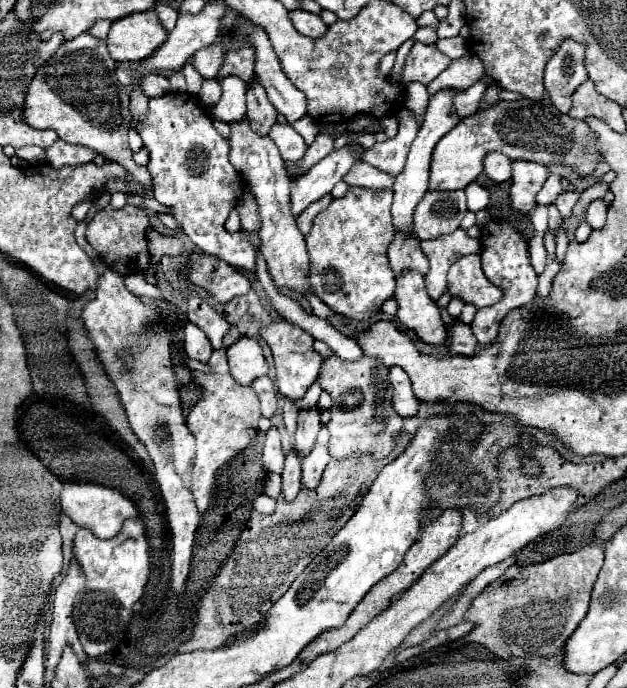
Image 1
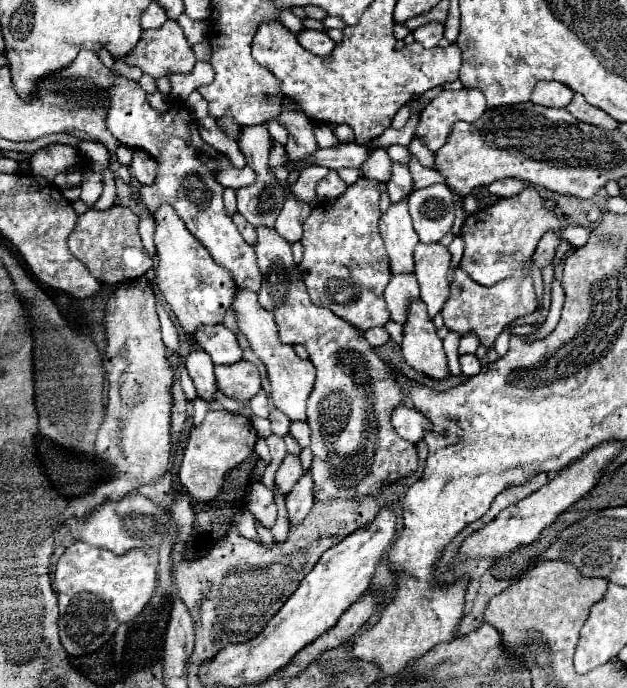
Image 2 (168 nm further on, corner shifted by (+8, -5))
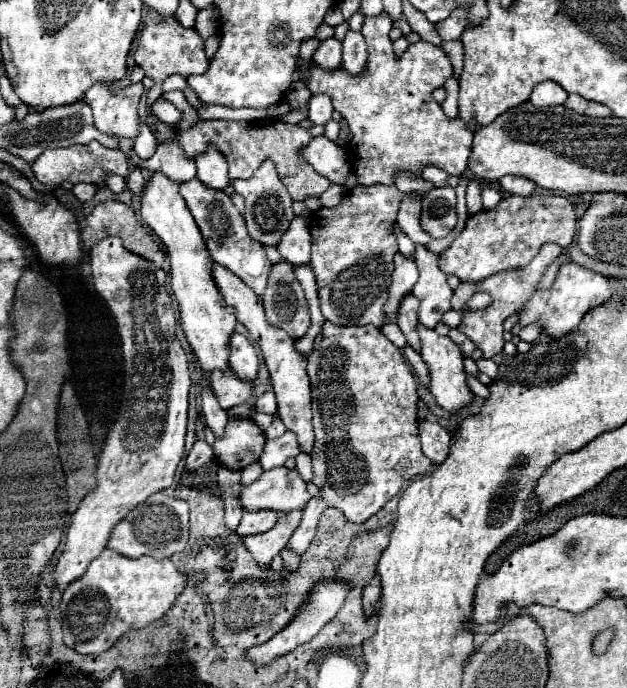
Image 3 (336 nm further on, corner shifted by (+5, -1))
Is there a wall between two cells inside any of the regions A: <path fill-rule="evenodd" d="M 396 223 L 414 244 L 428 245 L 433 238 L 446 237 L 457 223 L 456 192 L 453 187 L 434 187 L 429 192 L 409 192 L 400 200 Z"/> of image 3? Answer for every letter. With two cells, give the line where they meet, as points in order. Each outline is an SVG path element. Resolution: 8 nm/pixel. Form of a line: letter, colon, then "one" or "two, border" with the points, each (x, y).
A: two, border (422, 195), (419, 223), (432, 238)

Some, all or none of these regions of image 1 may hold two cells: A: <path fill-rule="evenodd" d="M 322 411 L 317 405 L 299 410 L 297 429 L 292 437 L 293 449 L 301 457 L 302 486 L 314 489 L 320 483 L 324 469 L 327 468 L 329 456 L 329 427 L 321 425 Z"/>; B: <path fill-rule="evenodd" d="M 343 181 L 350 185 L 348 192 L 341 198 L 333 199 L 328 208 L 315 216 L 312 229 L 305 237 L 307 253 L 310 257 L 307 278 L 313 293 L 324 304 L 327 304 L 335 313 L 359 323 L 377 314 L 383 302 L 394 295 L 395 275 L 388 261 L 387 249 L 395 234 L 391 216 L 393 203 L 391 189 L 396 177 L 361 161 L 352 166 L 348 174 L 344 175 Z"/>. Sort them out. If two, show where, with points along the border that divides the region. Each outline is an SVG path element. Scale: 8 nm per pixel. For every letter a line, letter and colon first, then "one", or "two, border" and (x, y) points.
A: two, border (321, 425), (311, 449), (303, 457)
B: two, border (350, 187), (357, 185), (372, 189), (390, 189)

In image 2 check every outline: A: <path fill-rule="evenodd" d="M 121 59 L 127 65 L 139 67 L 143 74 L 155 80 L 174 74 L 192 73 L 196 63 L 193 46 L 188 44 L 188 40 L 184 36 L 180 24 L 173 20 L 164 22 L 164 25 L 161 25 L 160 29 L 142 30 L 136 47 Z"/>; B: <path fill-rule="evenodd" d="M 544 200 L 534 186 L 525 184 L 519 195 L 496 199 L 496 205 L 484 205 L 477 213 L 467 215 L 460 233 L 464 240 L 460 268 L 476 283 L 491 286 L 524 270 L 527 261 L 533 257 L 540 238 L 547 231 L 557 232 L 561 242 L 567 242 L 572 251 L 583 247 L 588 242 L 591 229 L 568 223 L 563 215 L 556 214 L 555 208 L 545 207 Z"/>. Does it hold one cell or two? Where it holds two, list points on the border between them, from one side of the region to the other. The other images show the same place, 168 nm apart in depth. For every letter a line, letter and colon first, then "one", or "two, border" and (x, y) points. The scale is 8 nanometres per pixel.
A: one
B: one

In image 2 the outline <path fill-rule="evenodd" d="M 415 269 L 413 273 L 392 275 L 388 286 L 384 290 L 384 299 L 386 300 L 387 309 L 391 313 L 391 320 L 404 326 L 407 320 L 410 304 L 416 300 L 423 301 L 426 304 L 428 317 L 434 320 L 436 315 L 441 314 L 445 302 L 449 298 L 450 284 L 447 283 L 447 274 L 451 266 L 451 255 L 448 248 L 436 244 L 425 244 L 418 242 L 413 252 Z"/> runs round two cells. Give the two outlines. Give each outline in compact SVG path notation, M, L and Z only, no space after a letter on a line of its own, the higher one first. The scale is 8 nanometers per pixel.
M418 242L413 252L415 261L414 275L420 288L420 300L426 304L428 317L434 320L441 314L449 298L450 284L447 274L451 266L448 248L436 244Z
M414 273L392 275L384 290L384 299L391 320L404 326L410 304L420 300L420 288Z

